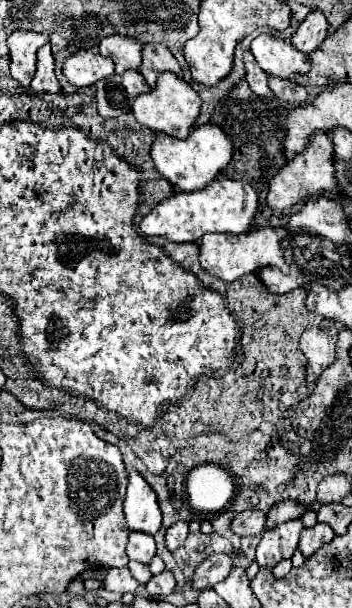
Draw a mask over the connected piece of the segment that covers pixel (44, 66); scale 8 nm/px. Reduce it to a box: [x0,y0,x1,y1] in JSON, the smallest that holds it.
[32,45,60,93]

